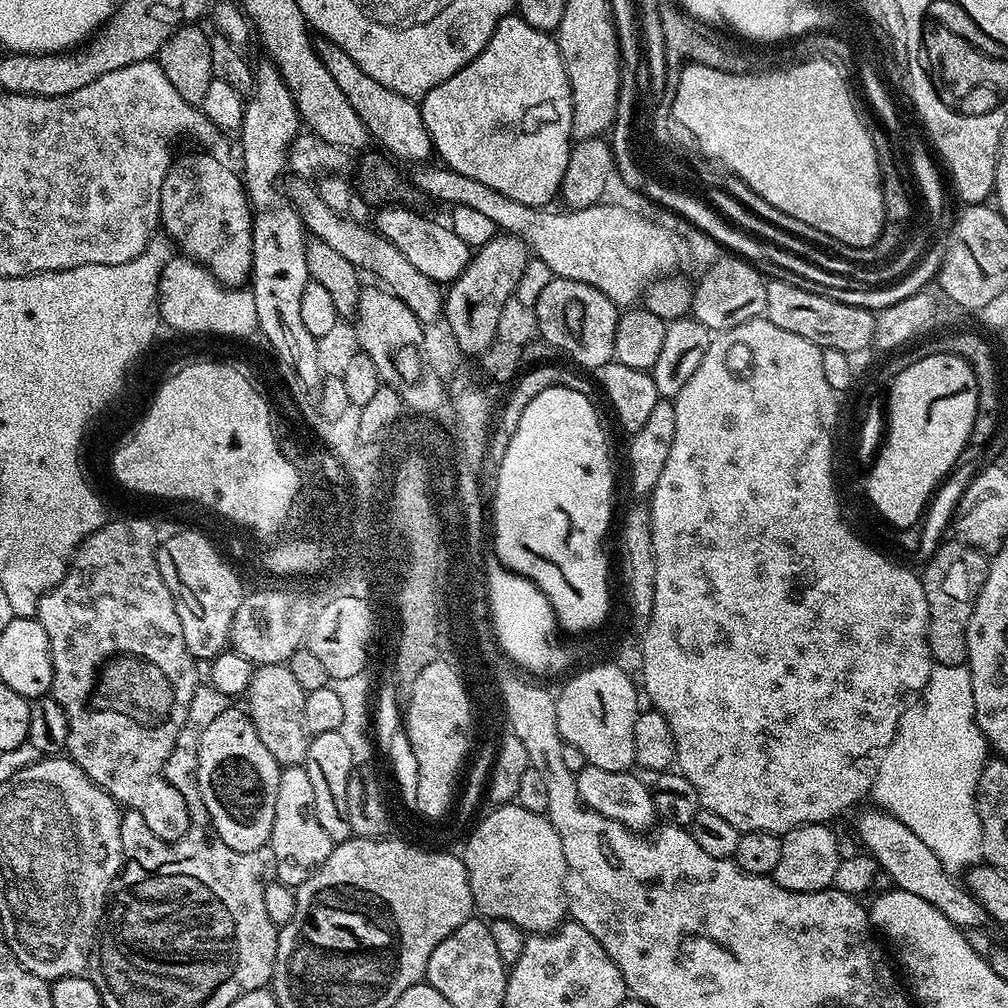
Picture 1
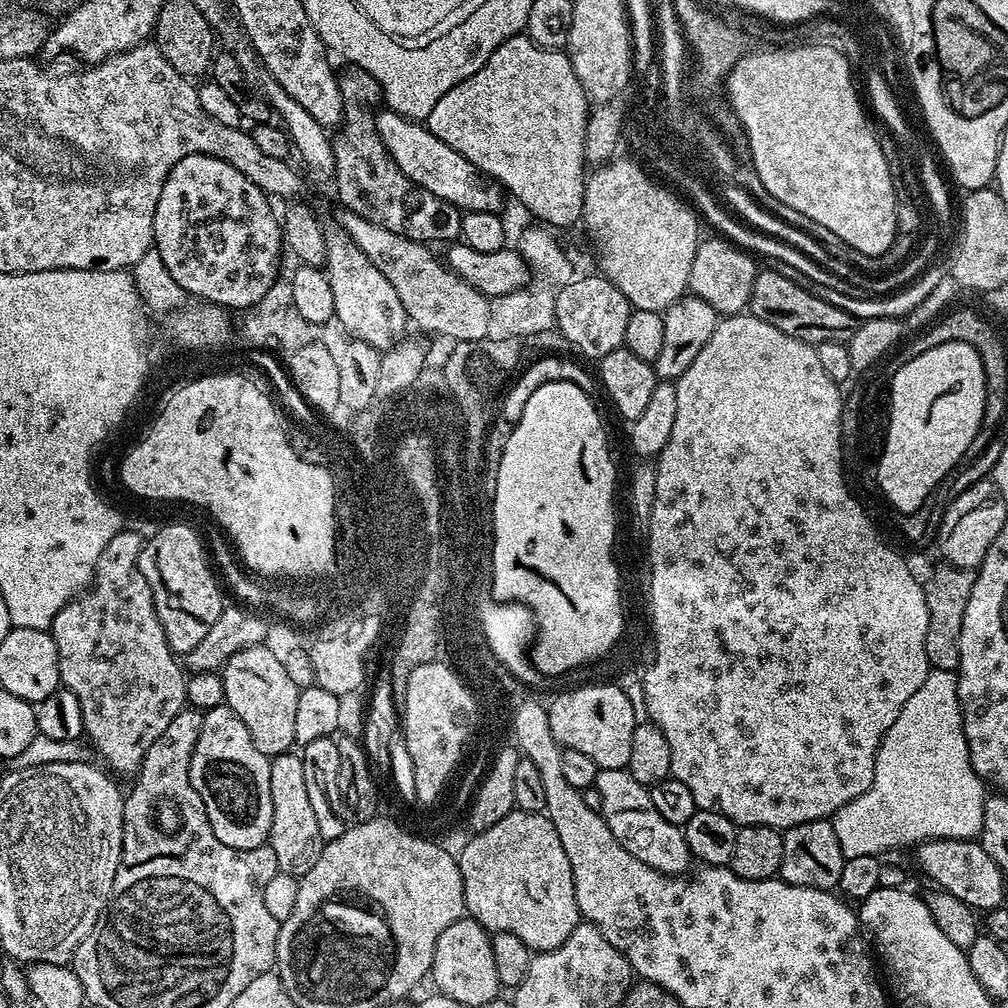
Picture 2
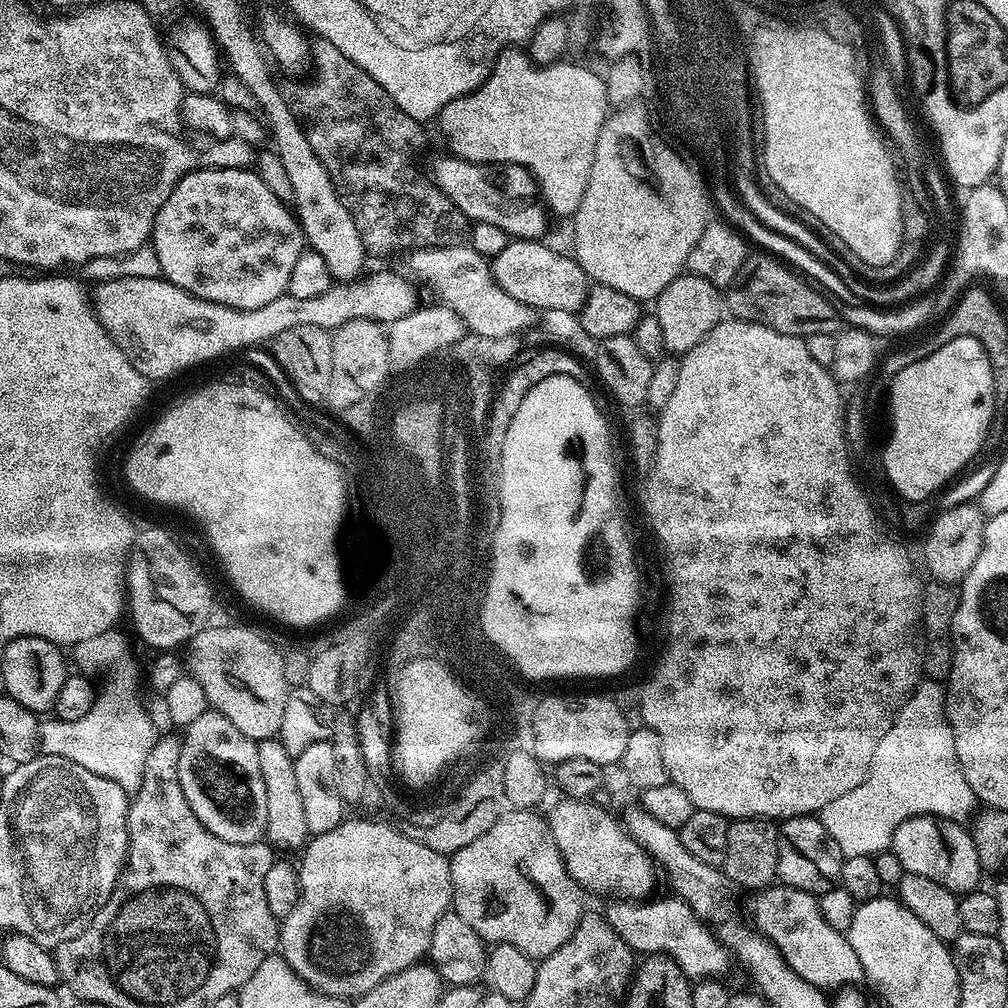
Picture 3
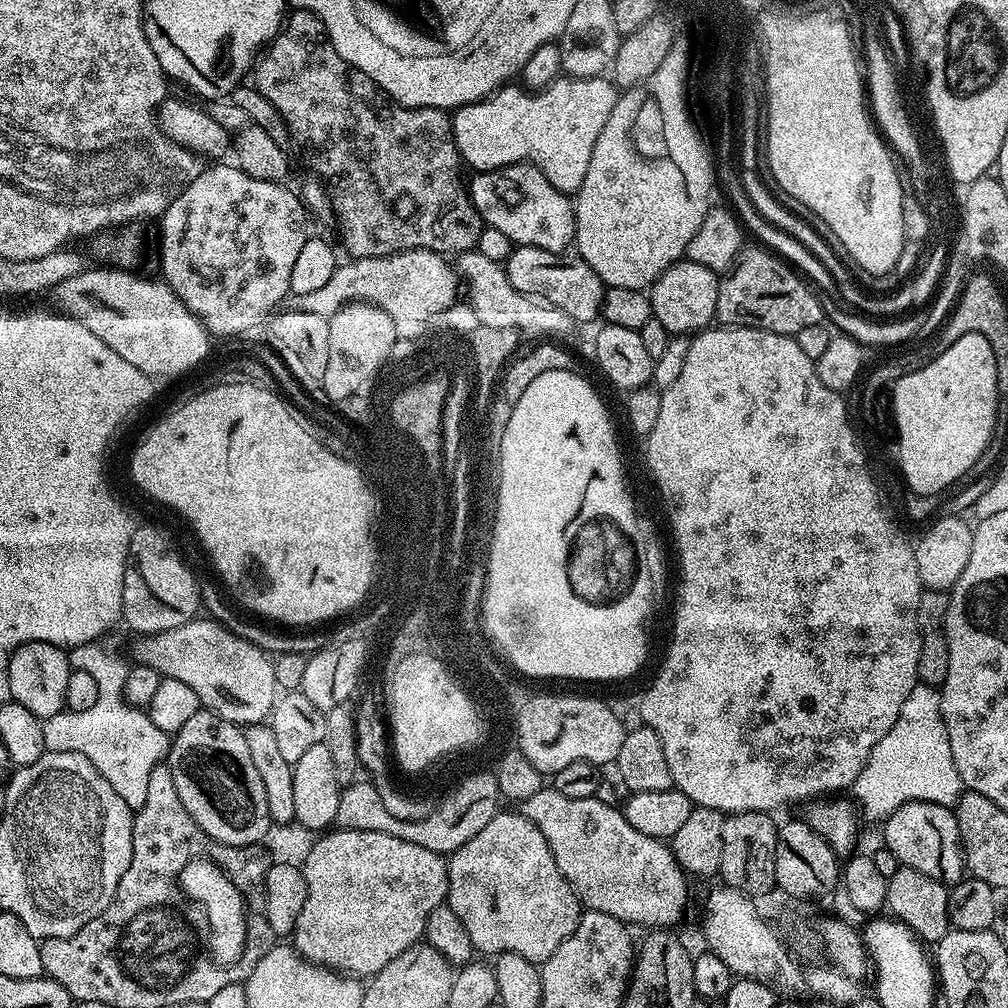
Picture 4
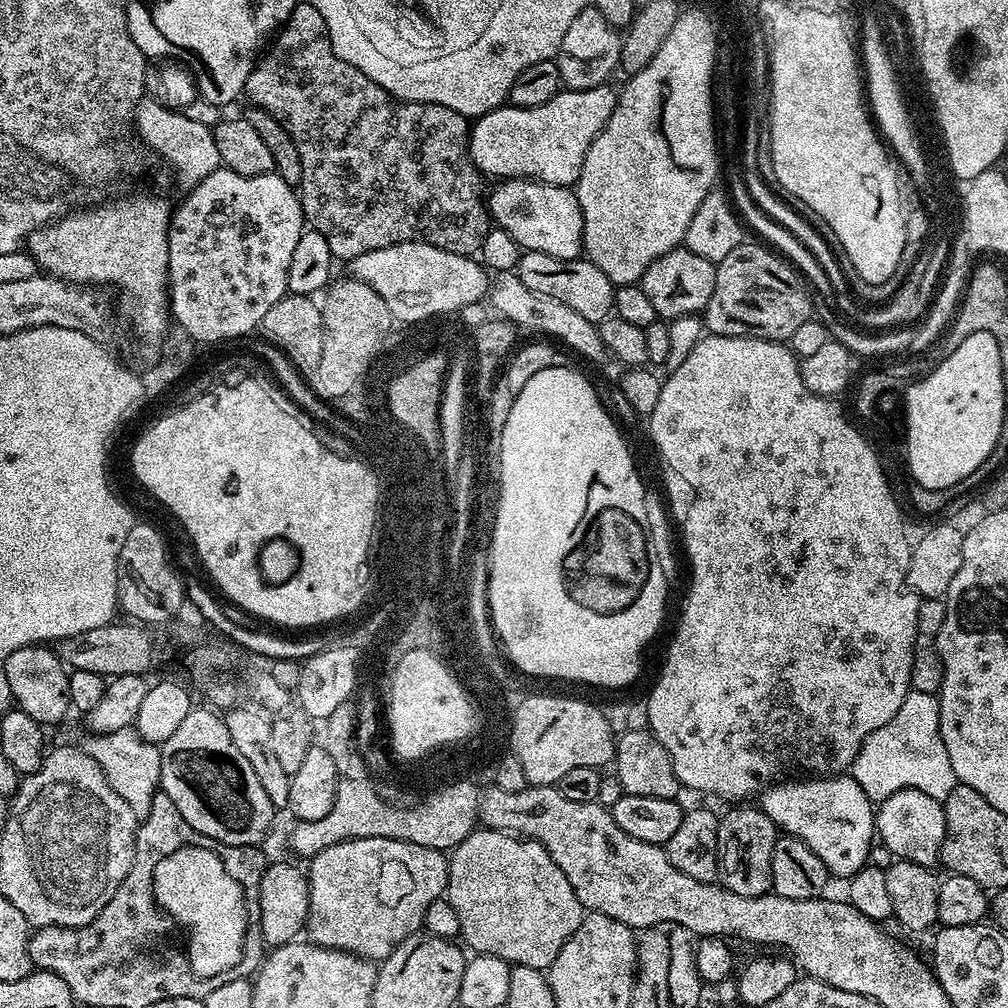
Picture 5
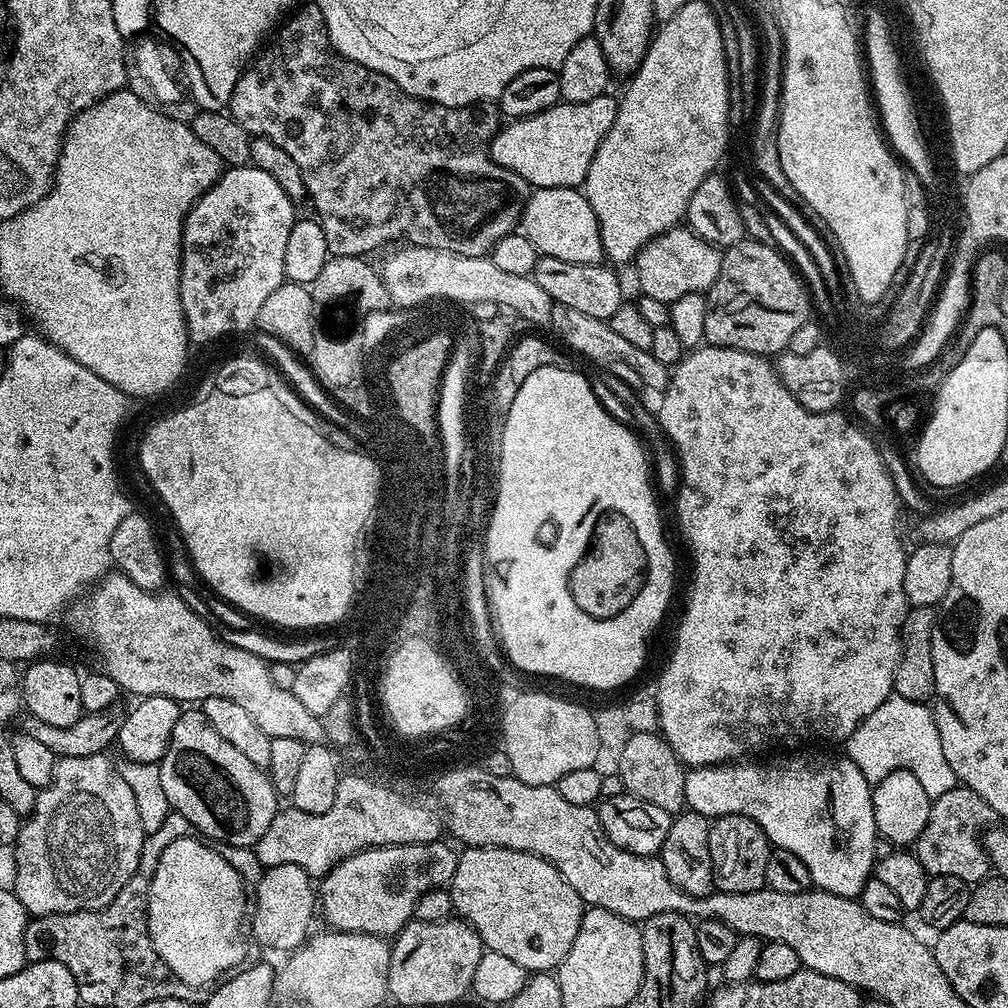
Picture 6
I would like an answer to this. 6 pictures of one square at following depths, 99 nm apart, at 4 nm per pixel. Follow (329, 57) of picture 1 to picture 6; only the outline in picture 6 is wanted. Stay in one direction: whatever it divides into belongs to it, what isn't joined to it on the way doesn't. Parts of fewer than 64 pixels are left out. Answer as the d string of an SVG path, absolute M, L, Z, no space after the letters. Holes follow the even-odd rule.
M580 188L535 189L524 204L519 227L540 256L583 264L598 264L605 259L598 220Z

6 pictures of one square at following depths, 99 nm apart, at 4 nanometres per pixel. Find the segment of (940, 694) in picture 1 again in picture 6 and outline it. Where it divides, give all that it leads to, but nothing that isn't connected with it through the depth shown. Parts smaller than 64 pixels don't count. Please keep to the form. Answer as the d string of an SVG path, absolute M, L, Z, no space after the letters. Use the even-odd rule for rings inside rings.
M892 694L888 700L882 702L880 706L865 720L861 720L860 725L850 734L846 741L846 755L848 759L862 770L862 774L868 779L869 785L875 786L879 780L886 778L894 770L910 770L918 782L922 782L922 790L933 798L946 794L946 790L957 787L958 781L954 770L946 762L946 754L942 754L942 738L938 738L938 726L933 709L927 703L919 704L910 702L906 698Z

